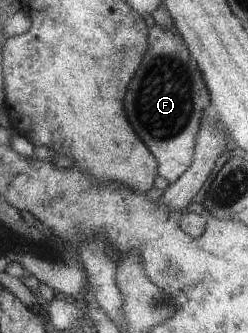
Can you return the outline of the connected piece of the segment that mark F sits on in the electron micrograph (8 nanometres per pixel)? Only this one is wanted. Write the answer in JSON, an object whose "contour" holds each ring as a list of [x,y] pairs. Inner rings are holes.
{"contour":[[[171,21],[170,28],[153,24],[148,28],[146,50],[135,68],[123,96],[124,112],[136,136],[156,159],[157,175],[172,184],[192,162],[196,135],[200,128],[202,111],[210,103],[210,95],[197,62],[189,55],[185,42]]]}

